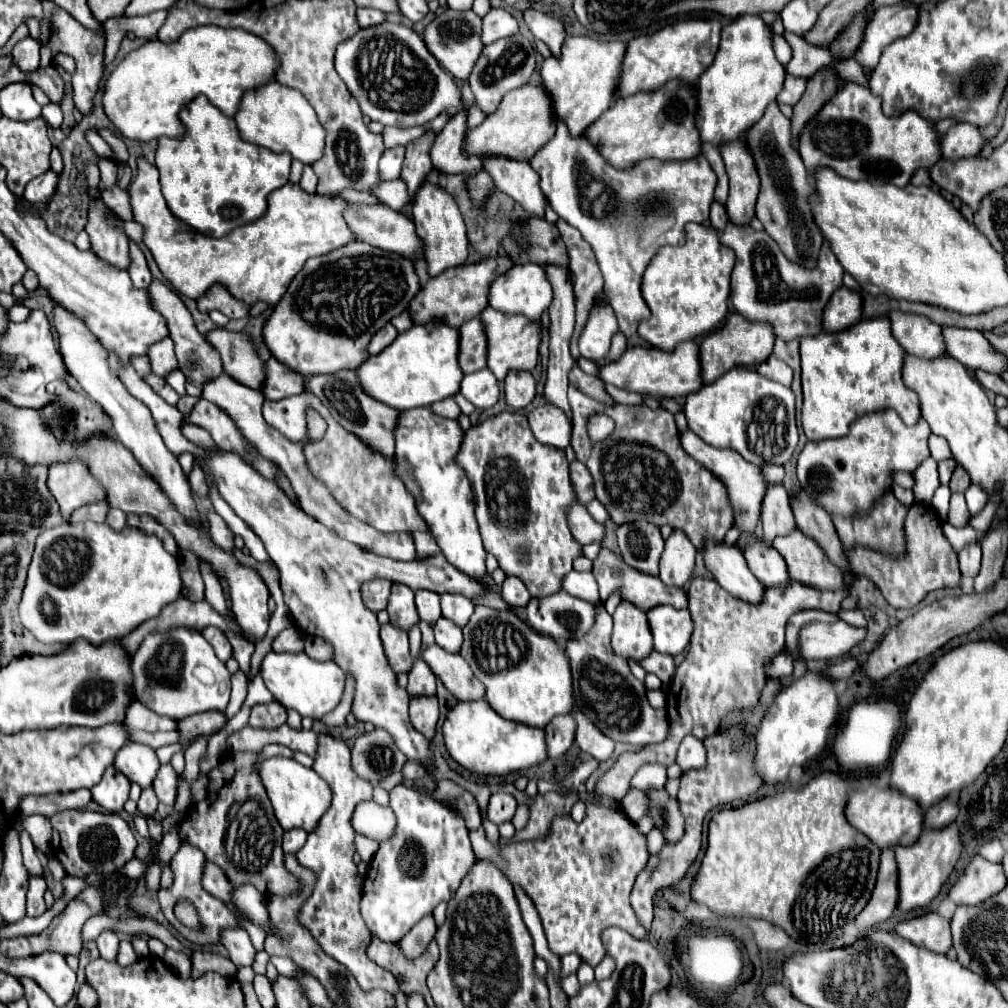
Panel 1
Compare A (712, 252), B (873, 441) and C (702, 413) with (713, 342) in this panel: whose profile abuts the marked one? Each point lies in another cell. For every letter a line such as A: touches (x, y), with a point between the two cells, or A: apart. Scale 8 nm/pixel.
A: touches (717, 327)
B: apart
C: touches (739, 366)

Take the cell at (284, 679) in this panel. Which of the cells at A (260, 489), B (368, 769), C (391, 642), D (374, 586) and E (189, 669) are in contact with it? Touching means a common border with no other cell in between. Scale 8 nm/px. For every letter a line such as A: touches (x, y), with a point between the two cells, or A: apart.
A: touches (339, 668)
B: apart
C: apart
D: apart
E: apart

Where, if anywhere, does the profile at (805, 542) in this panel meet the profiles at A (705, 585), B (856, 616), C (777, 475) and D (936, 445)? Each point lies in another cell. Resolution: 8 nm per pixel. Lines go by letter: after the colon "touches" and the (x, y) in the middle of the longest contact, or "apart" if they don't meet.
A: touches (819, 587)
B: apart
C: apart
D: apart

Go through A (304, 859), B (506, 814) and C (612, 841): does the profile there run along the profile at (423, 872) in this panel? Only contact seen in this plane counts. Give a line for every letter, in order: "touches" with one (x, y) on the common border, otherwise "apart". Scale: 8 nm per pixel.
A: touches (360, 909)
B: apart
C: touches (470, 846)

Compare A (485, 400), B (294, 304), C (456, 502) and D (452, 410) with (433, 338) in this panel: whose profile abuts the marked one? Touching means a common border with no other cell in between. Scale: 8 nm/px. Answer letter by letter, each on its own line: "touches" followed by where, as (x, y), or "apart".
A: touches (460, 382)
B: touches (363, 362)
C: touches (415, 407)
D: touches (441, 400)

